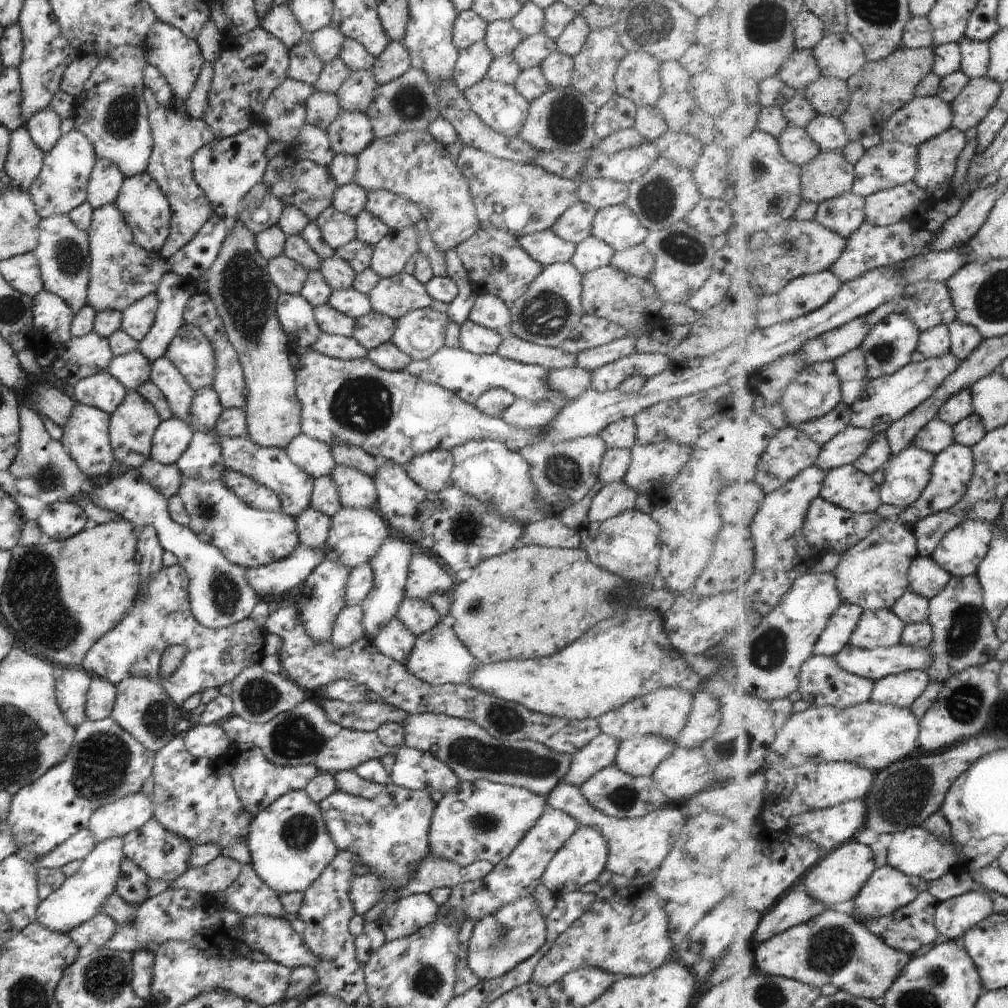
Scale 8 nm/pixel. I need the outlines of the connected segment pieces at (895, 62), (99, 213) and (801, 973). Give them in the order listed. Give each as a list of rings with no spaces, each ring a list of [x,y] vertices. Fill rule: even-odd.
[[[903,46],[884,60],[869,61],[860,74],[849,80],[853,101],[841,119],[847,126],[851,140],[860,141],[866,135],[882,132],[886,122],[917,97],[918,85],[933,73],[936,61],[934,46],[919,49]]]
[[[116,203],[94,209],[90,226],[85,230],[89,236],[91,275],[87,288],[87,304],[96,312],[117,310],[122,312],[145,296],[156,292],[162,274],[168,270],[154,270],[152,256],[136,244],[130,227]],[[152,270],[152,276],[148,274]],[[158,272],[158,278],[156,278]]]
[[[826,909],[813,921],[771,938],[768,944],[760,946],[756,956],[764,972],[820,988],[834,984],[840,990],[875,1001],[884,1000],[914,958],[914,955],[890,946],[854,916],[832,909]]]

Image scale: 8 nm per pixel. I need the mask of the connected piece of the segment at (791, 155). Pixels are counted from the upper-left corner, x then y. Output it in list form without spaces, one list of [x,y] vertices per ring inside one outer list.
[[[789,126],[779,138],[784,154],[796,164],[806,167],[823,150],[808,129]]]

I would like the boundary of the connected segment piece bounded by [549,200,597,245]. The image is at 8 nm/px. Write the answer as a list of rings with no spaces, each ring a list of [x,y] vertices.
[[[574,203],[558,220],[549,228],[562,240],[577,245],[591,235],[593,218],[596,209],[582,203]]]

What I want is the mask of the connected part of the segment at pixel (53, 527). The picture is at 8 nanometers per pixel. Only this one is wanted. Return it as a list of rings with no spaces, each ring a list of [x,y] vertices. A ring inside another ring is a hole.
[[[52,503],[46,505],[37,518],[45,539],[66,540],[82,532],[88,517],[80,505],[74,503]]]

